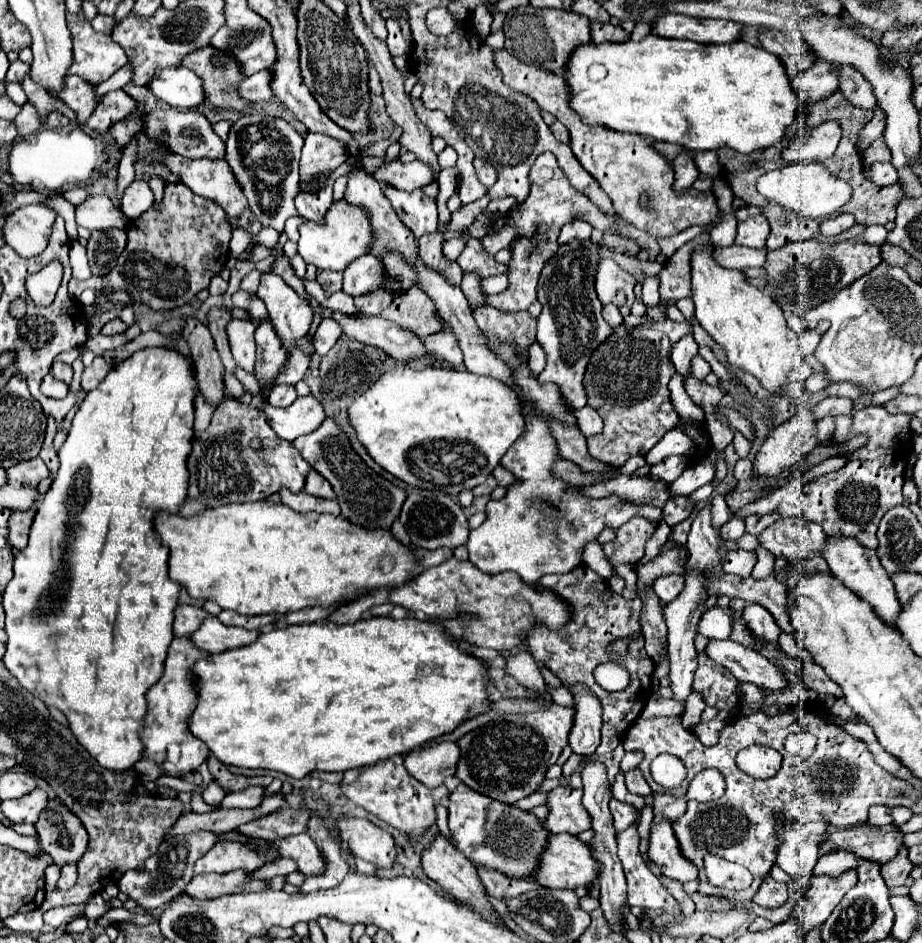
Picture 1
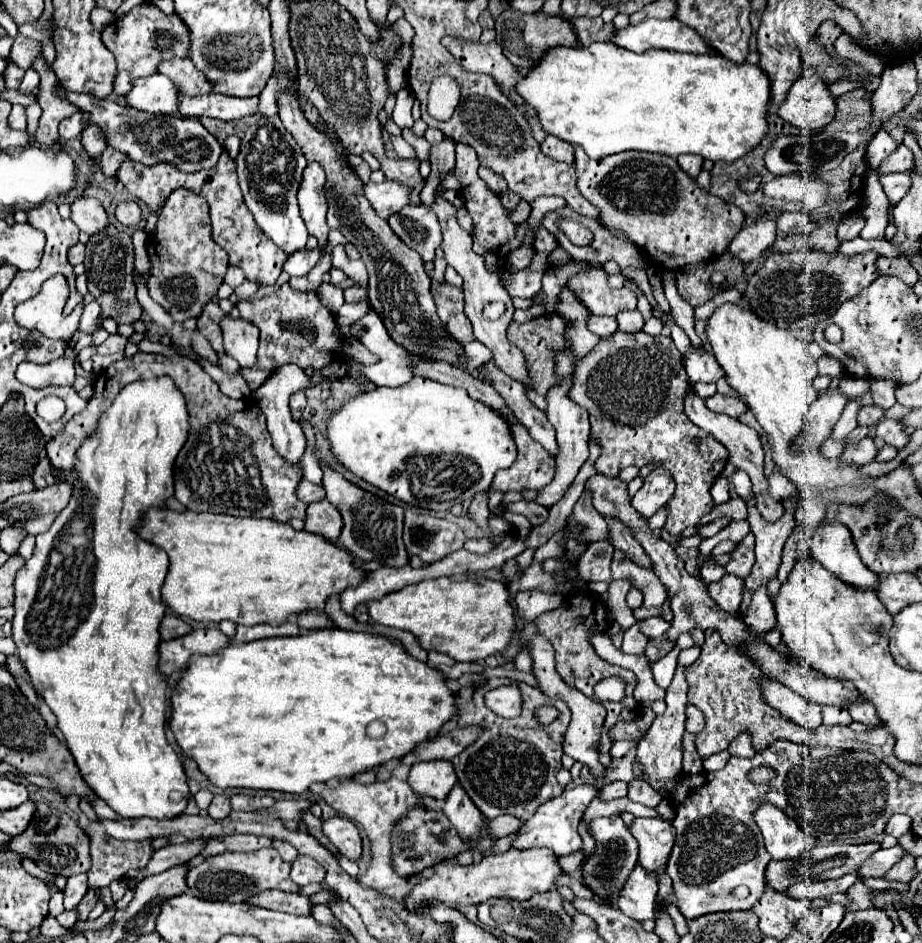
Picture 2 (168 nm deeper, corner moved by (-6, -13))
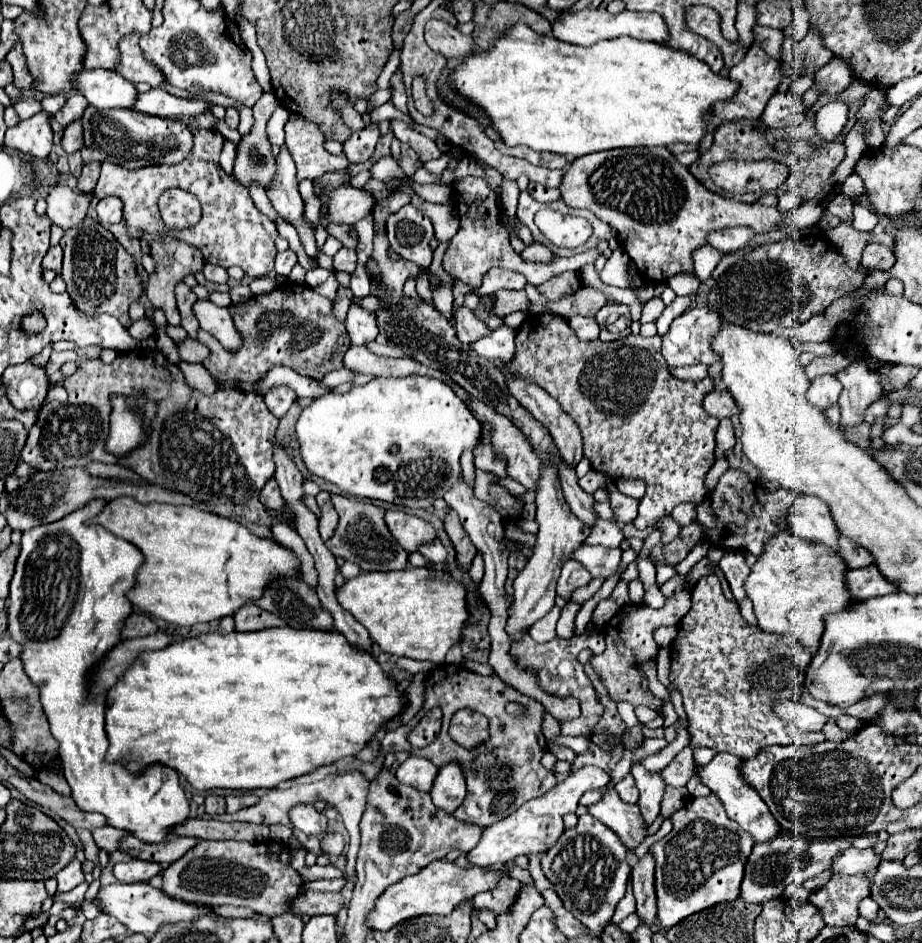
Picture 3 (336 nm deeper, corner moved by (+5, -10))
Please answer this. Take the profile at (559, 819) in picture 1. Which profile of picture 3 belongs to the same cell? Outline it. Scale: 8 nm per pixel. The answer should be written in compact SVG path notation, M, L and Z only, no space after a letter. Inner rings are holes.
M585 765L577 771L571 771L563 781L559 781L545 795L531 799L529 803L521 805L513 815L489 825L485 829L481 843L473 851L467 853L469 861L475 865L481 865L481 867L489 867L495 863L509 863L519 855L533 855L533 853L545 855L563 833L563 815L573 813L577 809L577 803L585 791L601 789L609 781L611 781L609 775L595 765Z

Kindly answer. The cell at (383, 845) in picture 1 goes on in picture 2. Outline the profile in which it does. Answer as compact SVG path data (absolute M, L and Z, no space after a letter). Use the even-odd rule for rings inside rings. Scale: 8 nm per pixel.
M328 818L322 822L324 836L338 848L338 852L350 860L358 860L362 854L362 838L358 834L358 828L348 818Z

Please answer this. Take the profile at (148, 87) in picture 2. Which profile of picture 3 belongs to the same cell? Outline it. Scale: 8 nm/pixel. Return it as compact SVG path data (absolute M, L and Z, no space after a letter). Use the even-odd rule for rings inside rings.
M83 71L77 91L97 109L129 109L137 101L135 83L115 71Z

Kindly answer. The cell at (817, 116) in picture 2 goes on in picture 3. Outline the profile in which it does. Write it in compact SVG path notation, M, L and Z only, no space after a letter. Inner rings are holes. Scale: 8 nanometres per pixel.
M777 91L763 115L761 115L761 121L767 125L767 127L795 127L795 125L801 125L807 117L807 107L805 103L795 97L791 91Z

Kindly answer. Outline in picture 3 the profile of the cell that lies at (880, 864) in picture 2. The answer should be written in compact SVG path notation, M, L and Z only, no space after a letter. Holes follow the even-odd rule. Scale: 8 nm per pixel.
M847 849L845 853L839 855L839 859L833 861L833 873L843 873L843 875L873 875L881 863L881 855L877 855L873 849Z

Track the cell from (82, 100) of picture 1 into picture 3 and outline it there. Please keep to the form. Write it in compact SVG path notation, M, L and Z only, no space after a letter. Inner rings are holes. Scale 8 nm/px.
M39 111L31 119L25 119L15 127L7 129L5 147L17 149L21 153L29 153L39 159L47 157L53 147L53 129L49 119L51 115L47 111Z

